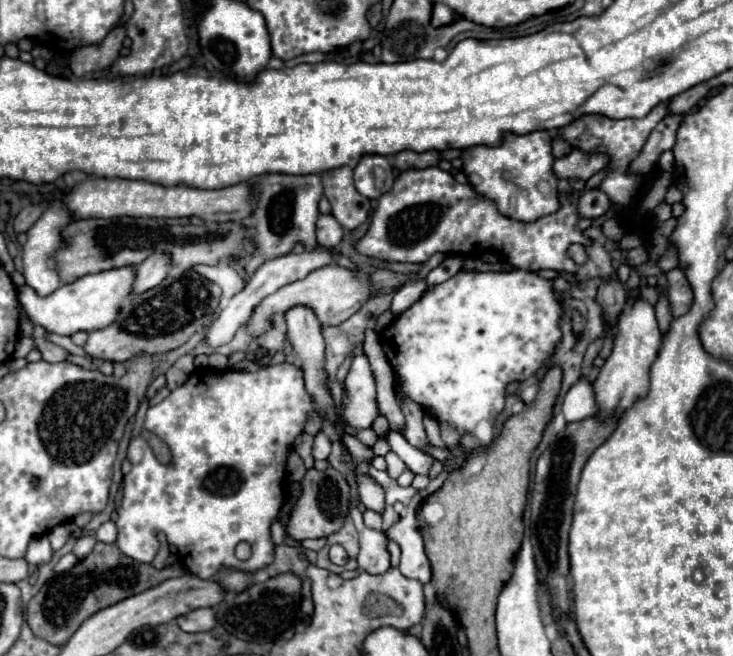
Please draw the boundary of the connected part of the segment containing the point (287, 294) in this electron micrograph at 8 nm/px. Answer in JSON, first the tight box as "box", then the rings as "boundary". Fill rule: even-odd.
{"box":[246,264,416,338],"boundary":[[[330,264],[330,266],[324,266],[324,268],[318,268],[318,270],[310,272],[306,278],[296,280],[292,284],[286,284],[280,290],[276,290],[274,294],[266,296],[254,308],[250,320],[246,322],[246,332],[252,338],[258,338],[260,334],[264,334],[272,328],[272,318],[276,314],[284,314],[294,306],[308,306],[316,314],[316,318],[322,326],[338,326],[340,322],[348,320],[354,312],[358,312],[372,292],[390,292],[390,290],[394,290],[394,288],[398,288],[404,282],[414,280],[414,278],[416,276],[408,278],[404,274],[394,274],[390,270],[372,270],[372,268],[370,270],[350,272],[350,270],[346,270],[338,264]]]}

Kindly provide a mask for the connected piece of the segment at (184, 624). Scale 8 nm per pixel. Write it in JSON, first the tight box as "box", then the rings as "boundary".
{"box":[176,608,216,632],"boundary":[[[196,608],[176,618],[176,624],[184,632],[210,632],[216,626],[216,614],[212,608]]]}

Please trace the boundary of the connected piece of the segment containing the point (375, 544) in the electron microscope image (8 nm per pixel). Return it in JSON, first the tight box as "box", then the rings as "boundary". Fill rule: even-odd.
{"box":[348,506,390,574],"boundary":[[[349,506],[348,515],[354,520],[354,526],[360,538],[360,552],[356,556],[360,570],[370,572],[370,574],[386,572],[390,568],[390,554],[386,550],[386,542],[388,542],[386,534],[366,528],[358,507]]]}

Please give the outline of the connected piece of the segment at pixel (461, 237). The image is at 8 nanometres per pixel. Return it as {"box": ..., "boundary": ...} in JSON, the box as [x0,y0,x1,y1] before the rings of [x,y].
{"box":[358,166,590,272],"boundary":[[[436,166],[424,170],[406,170],[394,182],[392,190],[380,196],[378,208],[364,238],[358,242],[358,252],[392,262],[426,262],[434,252],[462,254],[468,252],[502,252],[504,260],[522,270],[566,270],[576,272],[576,264],[566,256],[570,244],[590,244],[576,230],[580,216],[576,214],[578,192],[574,200],[560,194],[562,208],[536,222],[516,222],[504,218],[496,206],[478,196],[470,184],[458,184],[448,172]]]}

